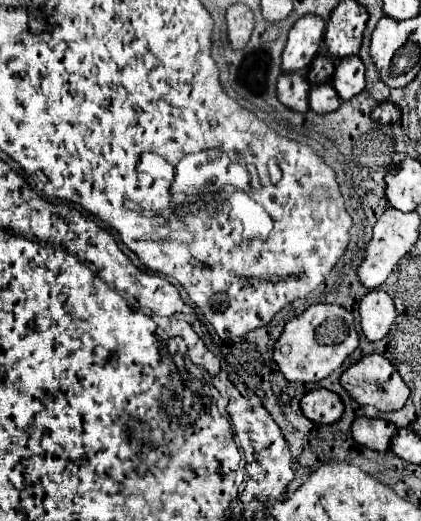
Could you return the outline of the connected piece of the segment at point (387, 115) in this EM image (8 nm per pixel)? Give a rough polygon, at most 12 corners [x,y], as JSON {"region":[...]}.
{"region":[[381,103],[371,113],[373,121],[395,123],[399,109],[393,103]]}

